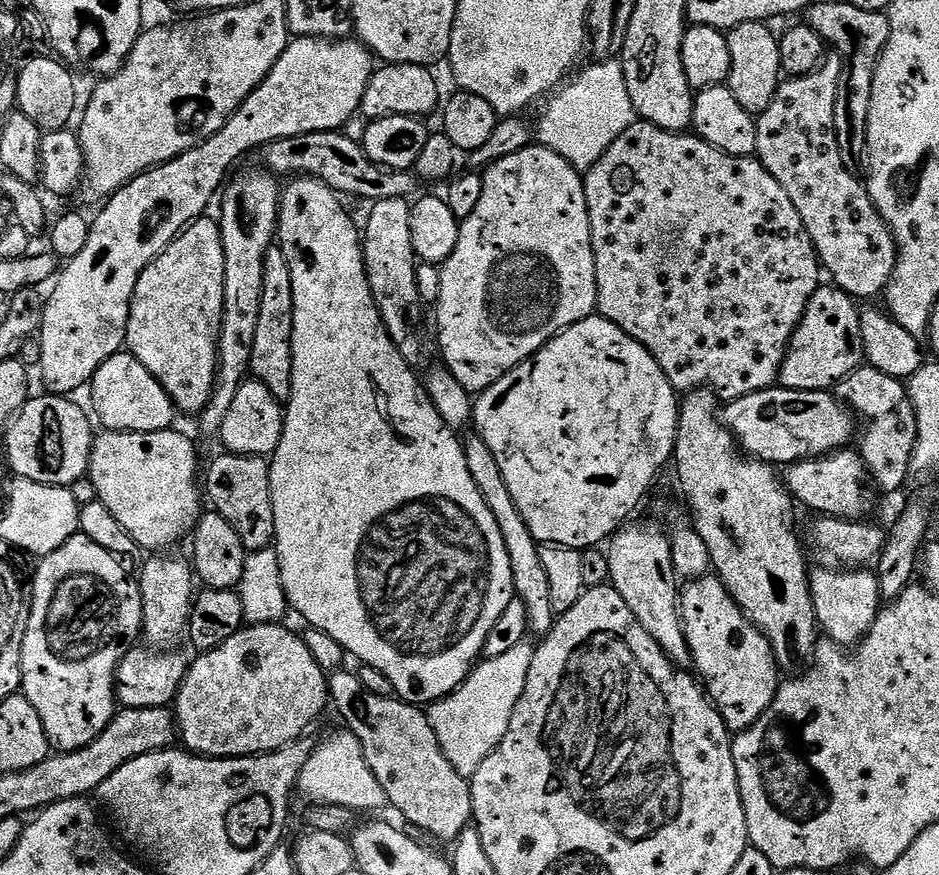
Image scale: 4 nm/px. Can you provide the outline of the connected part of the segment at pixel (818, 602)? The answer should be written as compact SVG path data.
M836 566L820 568L811 573L808 585L816 611L819 631L835 644L855 646L863 640L880 613L880 584L872 570L841 570Z

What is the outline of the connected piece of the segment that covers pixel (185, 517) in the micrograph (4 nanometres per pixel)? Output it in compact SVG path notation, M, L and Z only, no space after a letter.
M169 430L167 432L109 432L101 431L92 441L92 461L88 464L88 476L94 482L94 490L96 491L96 499L101 500L110 510L110 514L114 514L114 518L118 518L118 522L122 522L122 527L126 529L126 534L130 534L130 538L134 538L134 542L138 542L141 550L148 554L156 554L161 550L172 550L180 539L187 537L189 533L196 527L196 523L200 521L202 515L202 507L200 508L200 496L202 500L202 484L196 481L196 448L177 430Z

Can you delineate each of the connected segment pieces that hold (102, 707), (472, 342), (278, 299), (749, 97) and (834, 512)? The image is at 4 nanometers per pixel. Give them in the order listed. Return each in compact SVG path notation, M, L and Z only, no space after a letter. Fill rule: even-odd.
M79 534L37 564L30 580L32 613L20 655L22 695L38 710L49 745L56 752L73 752L94 742L116 717L116 671L128 649L141 639L142 594L124 561Z
M529 146L518 150L518 154L506 154L506 158L498 158L483 169L482 199L470 218L460 221L458 246L454 246L454 254L445 260L442 274L442 294L440 301L434 306L436 312L436 332L440 335L440 352L444 367L462 382L466 391L479 394L494 386L498 378L502 378L510 370L517 368L522 361L530 359L543 344L554 339L559 332L585 320L596 312L596 263L592 249L592 231L590 230L590 214L586 206L586 194L581 173L566 158L559 156L554 150L543 146Z
M273 246L266 254L266 262L262 270L262 310L258 314L258 331L254 338L254 354L252 355L251 375L274 394L281 402L292 397L292 379L294 378L294 358L292 357L292 331L294 330L294 282L290 282L290 266L286 262L286 254L278 246Z
M746 22L727 33L730 46L730 74L726 87L732 91L734 98L751 116L759 116L774 102L774 94L782 83L780 71L780 42L777 33L771 32L767 23Z
M837 450L827 456L799 460L787 469L786 487L797 505L813 508L821 516L839 516L842 520L863 521L872 512L873 485L868 468L856 450Z

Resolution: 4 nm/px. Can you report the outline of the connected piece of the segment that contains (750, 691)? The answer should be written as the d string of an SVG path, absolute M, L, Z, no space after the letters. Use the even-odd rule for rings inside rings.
M715 574L689 579L683 585L680 592L680 621L686 634L686 642L690 646L695 675L702 681L708 699L719 708L720 717L729 733L746 731L758 718L762 718L770 702L774 702L774 694L782 680L770 642L740 609L738 602L734 602L728 587Z

